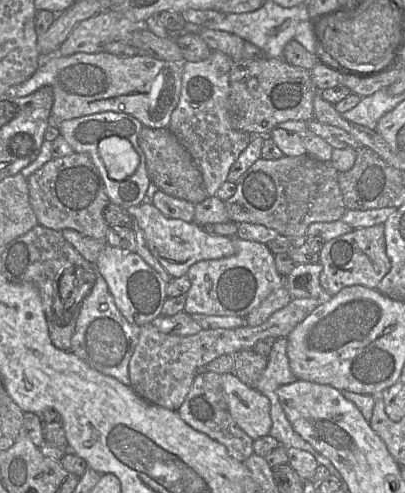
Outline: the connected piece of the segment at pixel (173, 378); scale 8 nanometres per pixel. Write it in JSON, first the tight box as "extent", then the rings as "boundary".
{"extent":[129,298,320,411],"boundary":[[[292,298],[283,308],[274,312],[268,319],[257,326],[241,326],[236,328],[202,329],[196,334],[179,336],[160,332],[152,323],[140,327],[138,343],[129,362],[130,387],[146,401],[177,411],[191,389],[192,383],[200,368],[223,354],[233,354],[243,349],[252,349],[261,339],[287,337],[320,302],[317,298]]]}

